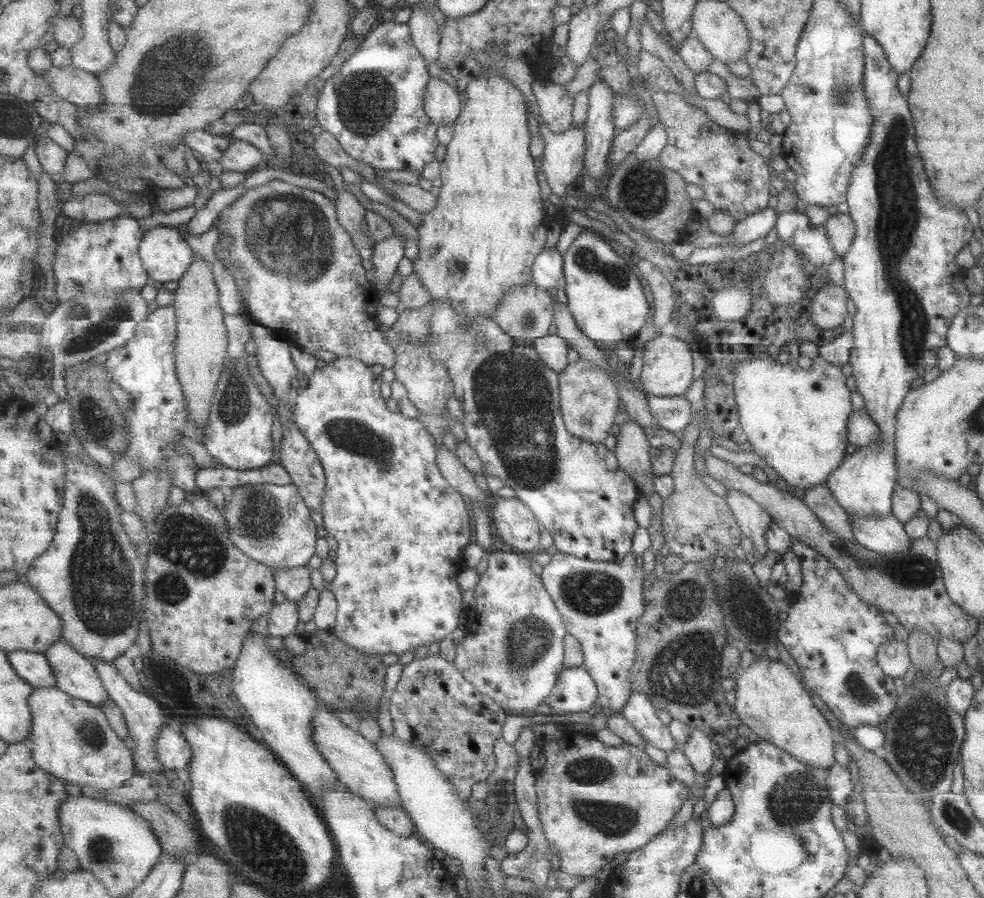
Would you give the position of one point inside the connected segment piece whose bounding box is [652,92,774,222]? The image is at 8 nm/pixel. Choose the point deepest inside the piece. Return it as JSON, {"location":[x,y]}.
{"location":[735,179]}

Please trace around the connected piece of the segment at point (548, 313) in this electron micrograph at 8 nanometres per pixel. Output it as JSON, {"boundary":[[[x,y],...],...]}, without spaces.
{"boundary":[[[538,283],[518,285],[502,299],[501,307],[493,317],[507,333],[520,340],[525,346],[534,345],[537,339],[550,336],[557,320],[557,301],[554,293],[543,289]]]}

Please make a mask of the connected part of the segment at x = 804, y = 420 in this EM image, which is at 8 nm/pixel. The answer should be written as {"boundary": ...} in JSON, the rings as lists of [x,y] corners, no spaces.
{"boundary":[[[800,355],[798,358],[791,358],[791,360],[782,364],[780,361],[774,360],[771,356],[768,358],[754,358],[750,362],[742,362],[738,366],[733,367],[734,370],[734,392],[735,399],[738,407],[738,414],[740,417],[741,427],[746,433],[747,441],[750,442],[754,453],[761,457],[767,466],[776,470],[780,476],[780,483],[788,487],[789,489],[801,488],[802,490],[810,490],[816,484],[827,482],[830,472],[834,472],[834,469],[838,468],[838,465],[846,459],[847,453],[845,452],[848,448],[848,435],[846,430],[846,422],[850,418],[850,414],[854,410],[851,391],[846,385],[847,377],[842,373],[841,366],[832,364],[827,360],[824,360],[820,355],[816,358],[810,358],[808,356]]]}

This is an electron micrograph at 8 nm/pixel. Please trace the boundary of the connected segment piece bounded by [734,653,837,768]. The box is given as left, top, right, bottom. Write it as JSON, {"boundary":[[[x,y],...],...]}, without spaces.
{"boundary":[[[763,654],[758,664],[753,663],[747,670],[741,671],[735,683],[735,712],[760,739],[790,752],[802,764],[814,768],[830,768],[836,763],[834,745],[837,736],[834,730],[814,705],[801,680],[775,655]]]}

